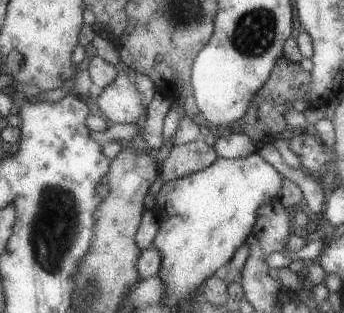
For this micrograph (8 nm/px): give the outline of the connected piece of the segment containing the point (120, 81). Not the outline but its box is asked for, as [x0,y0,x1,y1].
[96,62,147,125]

